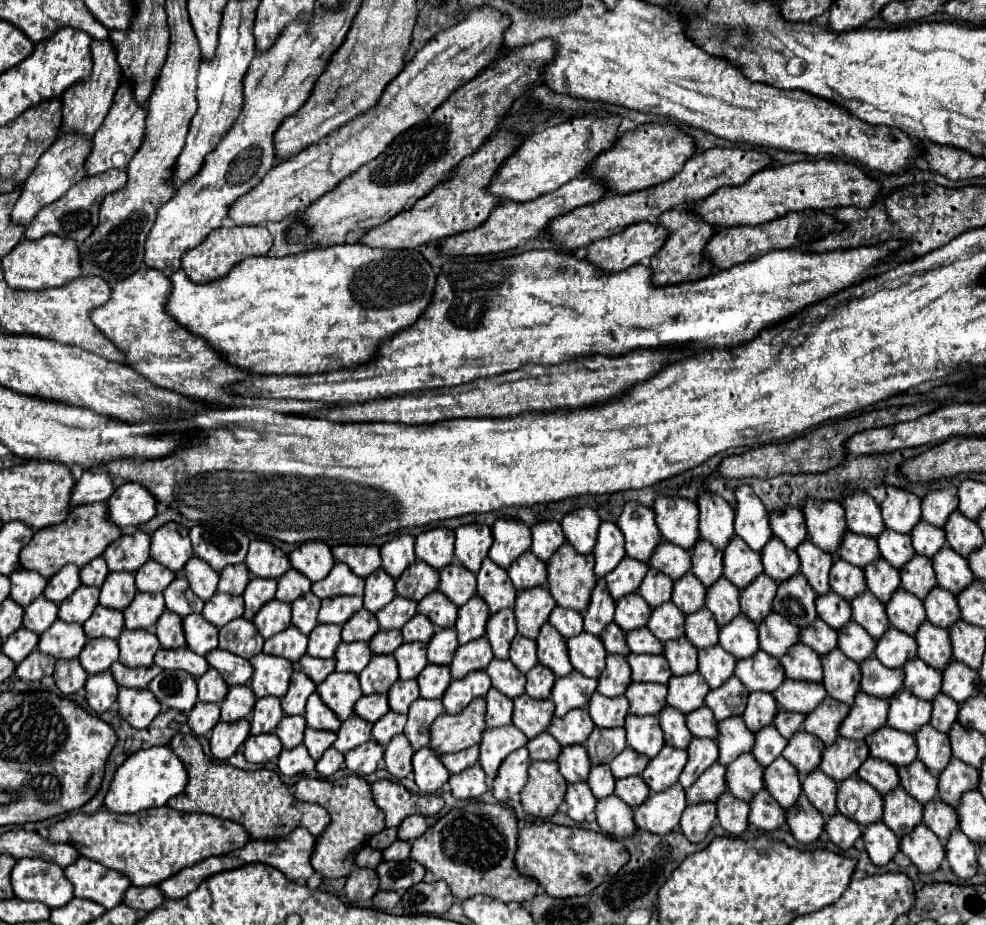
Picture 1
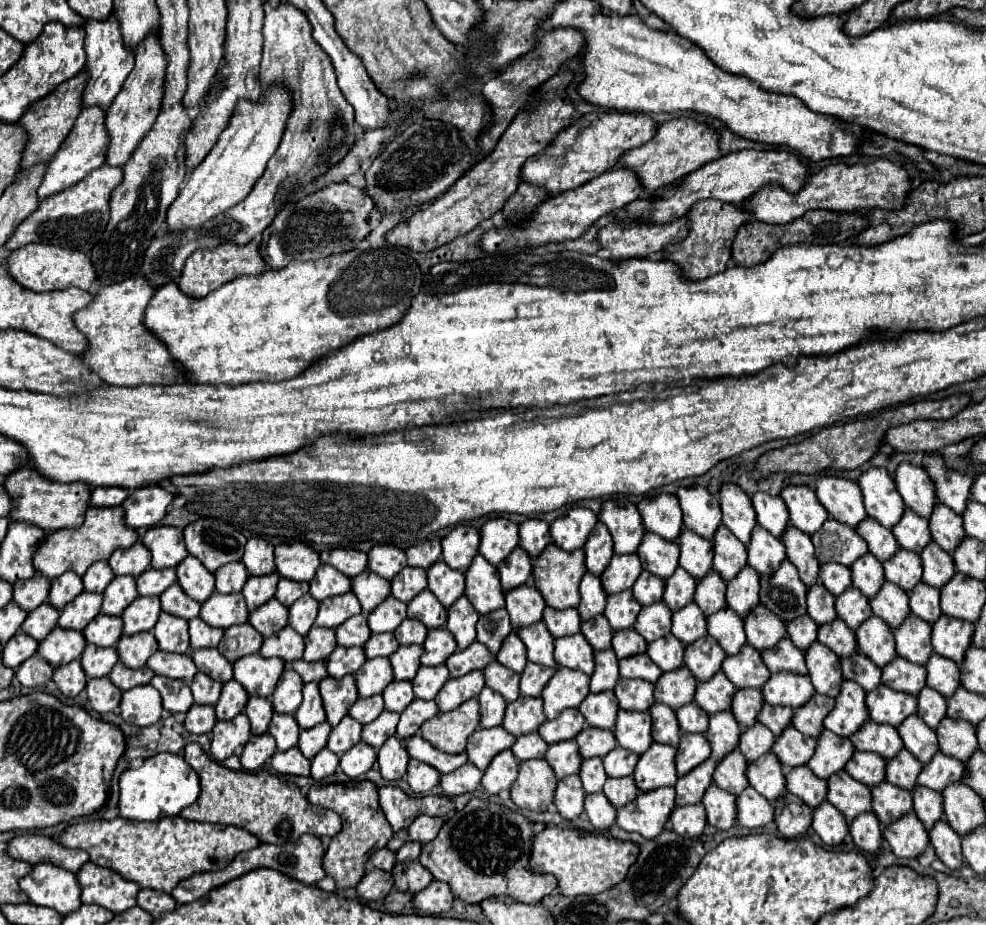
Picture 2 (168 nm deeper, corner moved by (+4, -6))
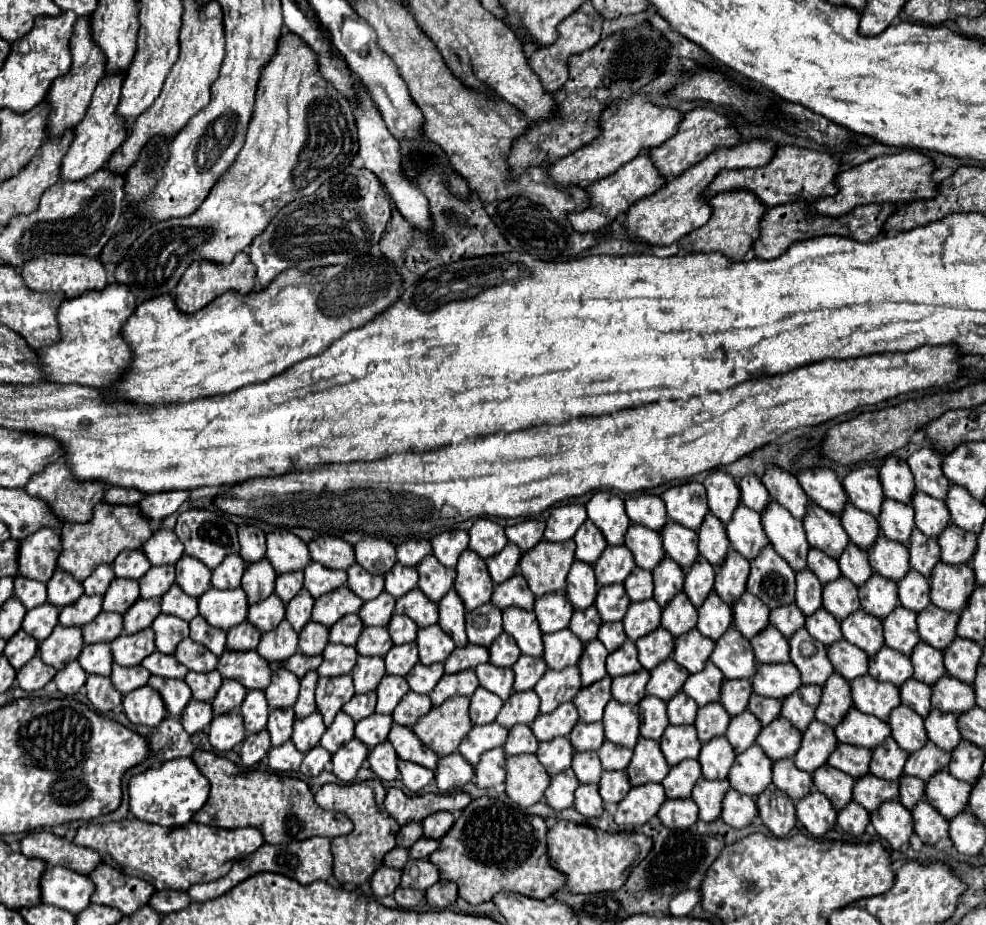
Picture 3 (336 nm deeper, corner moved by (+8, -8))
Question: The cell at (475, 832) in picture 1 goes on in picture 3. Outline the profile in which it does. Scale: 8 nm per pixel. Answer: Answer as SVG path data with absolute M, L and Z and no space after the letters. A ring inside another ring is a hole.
M479 797L461 811L461 817L455 819L449 833L441 837L439 847L429 855L429 861L437 865L439 879L457 883L459 897L473 905L489 901L499 891L511 891L533 899L547 899L565 885L565 877L563 873L559 873L549 865L545 835L547 835L547 825L541 817L529 815L525 809L517 809L515 805L505 805L503 801L497 799Z

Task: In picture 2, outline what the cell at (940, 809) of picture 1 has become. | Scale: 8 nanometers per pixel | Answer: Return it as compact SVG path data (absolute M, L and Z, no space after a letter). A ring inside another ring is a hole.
M917 785L913 789L913 809L917 813L917 817L923 821L925 829L931 829L935 821L939 821L943 817L943 807L941 807L941 793Z

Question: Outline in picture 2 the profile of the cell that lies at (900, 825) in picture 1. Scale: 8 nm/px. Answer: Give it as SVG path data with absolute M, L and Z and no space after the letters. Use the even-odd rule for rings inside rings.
M881 781L879 785L871 787L871 797L873 797L873 811L883 827L899 819L899 815L913 811L911 791L895 787L889 781Z

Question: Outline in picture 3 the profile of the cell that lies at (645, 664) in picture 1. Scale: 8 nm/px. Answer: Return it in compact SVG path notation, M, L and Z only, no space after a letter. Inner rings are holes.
M625 641L625 645L607 657L607 671L611 677L617 675L629 675L629 673L639 673L643 667L639 665L637 659L637 647L633 641Z

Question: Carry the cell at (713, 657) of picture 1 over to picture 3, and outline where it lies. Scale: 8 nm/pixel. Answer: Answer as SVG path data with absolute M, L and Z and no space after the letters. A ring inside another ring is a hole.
M693 629L677 637L673 659L679 665L683 665L689 673L699 673L709 661L713 649L715 649L715 643L709 637L703 637L697 629Z

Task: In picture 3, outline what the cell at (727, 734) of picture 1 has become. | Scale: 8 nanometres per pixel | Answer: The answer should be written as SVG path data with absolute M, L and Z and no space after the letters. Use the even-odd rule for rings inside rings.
M711 703L711 705L701 707L697 711L697 719L695 719L699 741L705 745L713 737L725 735L727 727L729 727L729 721L731 721L731 717L729 717L729 713L725 713L721 703Z

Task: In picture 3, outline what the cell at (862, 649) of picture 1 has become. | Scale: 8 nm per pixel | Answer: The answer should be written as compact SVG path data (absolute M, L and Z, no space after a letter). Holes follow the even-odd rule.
M819 609L817 613L809 615L805 621L805 629L811 633L811 637L815 637L825 647L829 647L841 639L839 621L831 613L827 613L825 609Z

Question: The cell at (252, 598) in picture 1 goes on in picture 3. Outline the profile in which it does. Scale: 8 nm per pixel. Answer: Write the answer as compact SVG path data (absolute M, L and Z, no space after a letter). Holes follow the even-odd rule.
M267 559L247 565L245 573L247 573L247 601L249 601L249 605L259 603L273 593L277 573L273 571L273 567L269 565Z

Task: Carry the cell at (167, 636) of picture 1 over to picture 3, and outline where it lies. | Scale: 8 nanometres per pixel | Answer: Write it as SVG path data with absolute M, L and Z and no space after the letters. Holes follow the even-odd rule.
M159 613L151 627L155 631L155 647L161 653L175 653L177 645L189 637L189 625L175 615Z

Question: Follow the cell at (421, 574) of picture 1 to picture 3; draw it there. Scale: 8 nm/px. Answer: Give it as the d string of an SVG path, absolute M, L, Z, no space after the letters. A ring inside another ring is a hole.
M395 565L387 575L385 575L385 591L389 595L393 595L395 599L399 599L401 595L405 595L407 591L415 589L419 581L417 569L415 567L405 567L405 565Z

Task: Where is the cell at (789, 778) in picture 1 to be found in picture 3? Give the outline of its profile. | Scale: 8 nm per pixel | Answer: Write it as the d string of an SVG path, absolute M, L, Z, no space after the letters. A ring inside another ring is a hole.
M751 745L745 753L737 755L729 771L729 783L735 791L755 797L771 783L771 767L773 761L765 755L765 751L759 745Z

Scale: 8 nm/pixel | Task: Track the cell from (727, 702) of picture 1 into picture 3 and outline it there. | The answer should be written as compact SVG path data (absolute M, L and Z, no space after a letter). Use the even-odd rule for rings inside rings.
M707 663L701 673L689 675L689 679L683 685L683 691L699 707L709 705L709 703L719 703L719 697L721 697L721 681L723 681L723 673L717 667L713 667L711 663Z

